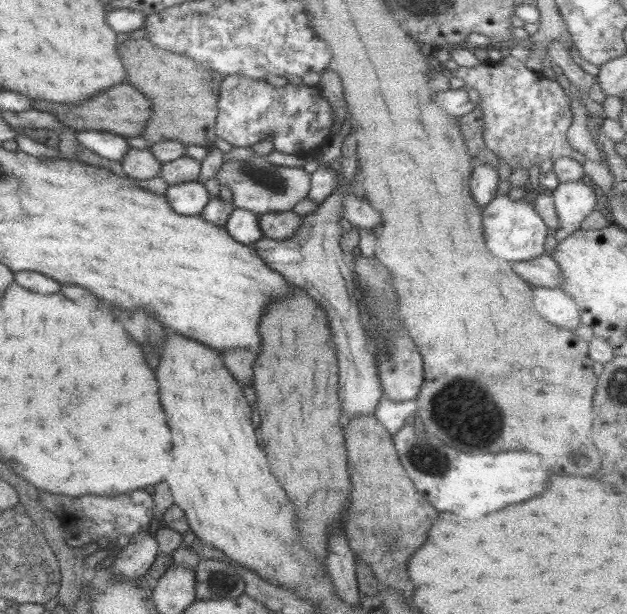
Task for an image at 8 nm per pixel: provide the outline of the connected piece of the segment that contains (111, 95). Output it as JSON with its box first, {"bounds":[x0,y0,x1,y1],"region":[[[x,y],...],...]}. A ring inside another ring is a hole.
{"bounds":[32,83,152,138],"region":[[[125,83],[112,85],[107,91],[101,91],[97,95],[89,96],[89,99],[85,99],[85,101],[71,105],[65,102],[46,102],[43,99],[34,99],[32,100],[32,108],[54,115],[62,125],[77,132],[81,130],[103,130],[114,132],[125,138],[141,137],[140,131],[145,127],[152,110],[150,101],[145,99],[137,89],[133,89]]]}

